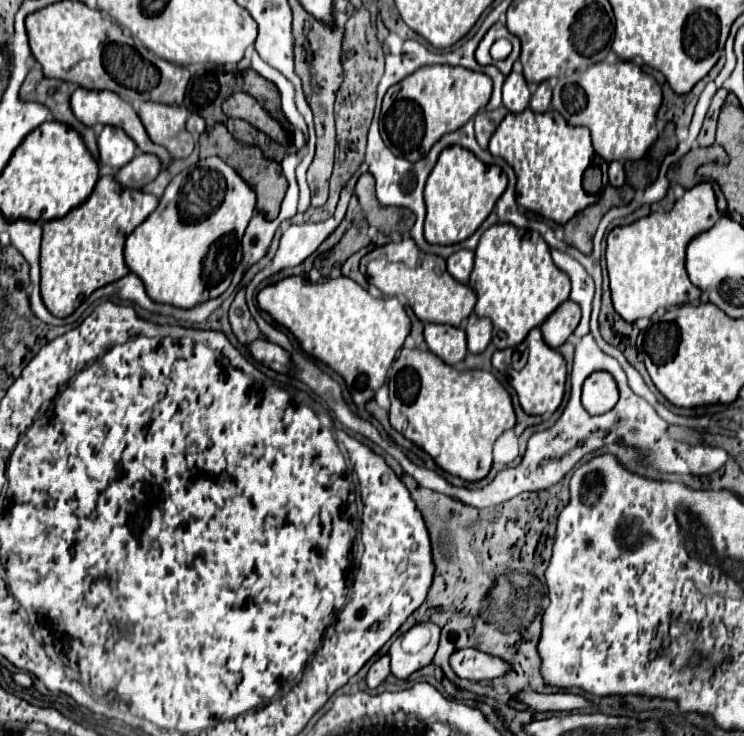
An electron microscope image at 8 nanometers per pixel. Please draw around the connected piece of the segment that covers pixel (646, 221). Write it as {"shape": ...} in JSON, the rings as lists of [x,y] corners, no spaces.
{"shape":[[[702,182],[690,190],[672,206],[668,212],[654,212],[650,216],[644,216],[628,226],[618,226],[608,234],[608,246],[606,246],[606,262],[608,262],[608,276],[610,276],[610,290],[612,290],[612,302],[616,312],[626,320],[634,322],[638,318],[650,318],[652,324],[658,322],[658,313],[665,313],[662,308],[678,306],[678,304],[690,304],[700,296],[700,290],[690,284],[690,278],[684,268],[684,250],[686,244],[700,232],[706,232],[720,220],[720,212],[716,208],[716,196],[708,182]]]}

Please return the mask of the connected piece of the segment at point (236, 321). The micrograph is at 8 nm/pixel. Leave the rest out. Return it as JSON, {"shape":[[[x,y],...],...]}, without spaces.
{"shape":[[[240,290],[230,306],[230,324],[234,334],[238,336],[238,340],[248,346],[252,344],[252,340],[264,338],[264,334],[260,332],[260,328],[256,328],[256,322],[252,320],[252,314],[248,310],[248,304],[244,300],[244,290]]]}

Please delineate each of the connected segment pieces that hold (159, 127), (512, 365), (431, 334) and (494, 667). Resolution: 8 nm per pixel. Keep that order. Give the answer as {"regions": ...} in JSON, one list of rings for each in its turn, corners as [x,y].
{"regions":[[[[144,102],[138,108],[140,120],[152,142],[164,146],[170,152],[170,158],[188,158],[196,146],[194,136],[186,130],[188,108]]],[[[534,328],[516,348],[496,350],[492,356],[492,366],[510,378],[510,384],[516,390],[520,406],[526,414],[552,414],[560,406],[566,382],[566,362],[558,350],[544,344],[540,328]]],[[[426,324],[424,338],[428,342],[430,352],[440,356],[450,366],[462,362],[468,354],[466,336],[462,328],[454,328],[448,324]]],[[[464,648],[454,652],[450,658],[450,666],[460,678],[474,680],[474,682],[494,680],[494,678],[506,676],[512,670],[506,660],[488,656],[476,648]]]]}

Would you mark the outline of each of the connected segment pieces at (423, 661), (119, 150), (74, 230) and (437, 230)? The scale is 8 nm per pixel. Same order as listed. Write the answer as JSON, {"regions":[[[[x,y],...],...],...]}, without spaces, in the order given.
{"regions":[[[[428,622],[428,628],[430,628],[430,632],[432,632],[432,638],[430,638],[428,646],[424,646],[418,654],[406,654],[404,648],[402,648],[402,644],[400,644],[400,640],[396,640],[396,642],[390,646],[390,652],[388,652],[390,658],[392,658],[390,668],[392,668],[392,674],[394,674],[396,678],[406,680],[406,678],[408,678],[410,674],[414,674],[416,670],[420,670],[420,668],[432,664],[434,654],[436,654],[436,650],[438,650],[438,642],[440,642],[440,628],[438,628],[436,624],[432,624],[432,622]]],[[[104,126],[104,130],[98,134],[100,136],[100,162],[120,170],[124,164],[128,164],[136,156],[136,142],[126,136],[122,128],[112,128]]],[[[114,174],[102,176],[90,198],[68,212],[68,216],[44,222],[42,226],[42,254],[40,254],[40,292],[48,310],[58,316],[70,316],[86,296],[94,290],[116,282],[124,274],[130,274],[124,262],[124,244],[130,232],[142,224],[152,210],[156,210],[158,198],[154,194],[120,188]]],[[[448,146],[432,174],[428,176],[424,200],[426,200],[426,222],[424,222],[424,236],[430,244],[458,244],[472,236],[478,226],[488,218],[494,210],[498,198],[508,186],[508,178],[504,176],[502,168],[488,166],[478,160],[472,152],[460,146]]]]}

